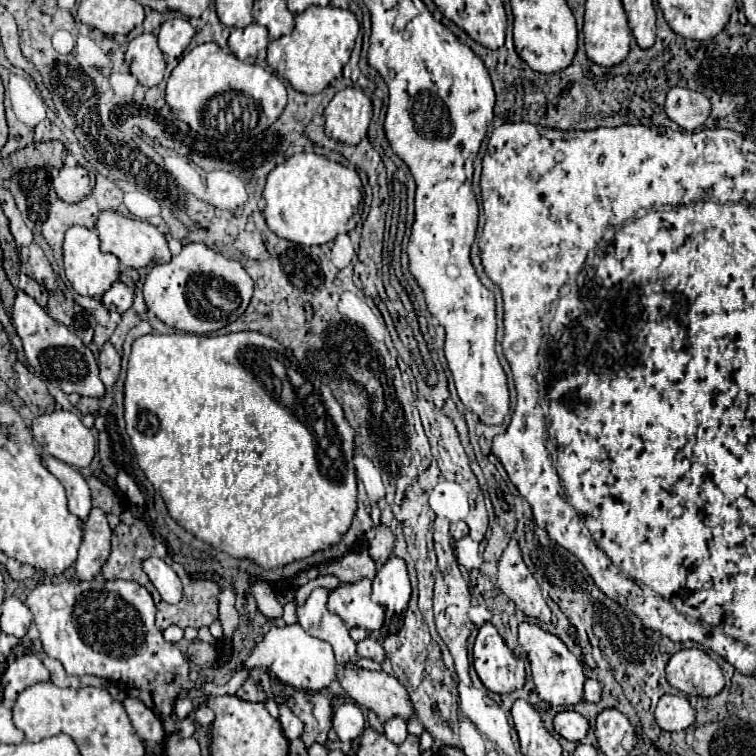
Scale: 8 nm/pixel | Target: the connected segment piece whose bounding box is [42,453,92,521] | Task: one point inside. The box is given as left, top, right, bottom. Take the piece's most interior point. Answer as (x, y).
(76, 487)

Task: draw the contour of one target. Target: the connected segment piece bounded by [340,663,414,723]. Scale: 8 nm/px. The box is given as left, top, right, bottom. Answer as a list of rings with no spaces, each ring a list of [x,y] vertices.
[[[348,663],[344,665],[340,683],[360,707],[374,711],[382,723],[392,717],[402,717],[404,721],[414,717],[410,695],[406,693],[404,685],[390,673],[354,669],[354,665]]]

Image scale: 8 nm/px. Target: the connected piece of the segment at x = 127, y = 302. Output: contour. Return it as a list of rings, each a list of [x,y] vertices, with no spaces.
[[[116,281],[112,285],[112,289],[102,297],[102,303],[108,311],[118,311],[118,313],[124,313],[132,307],[132,299],[134,295],[130,293],[130,289],[122,283],[122,281]]]

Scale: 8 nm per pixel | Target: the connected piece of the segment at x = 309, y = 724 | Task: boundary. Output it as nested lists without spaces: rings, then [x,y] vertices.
[[[286,687],[286,701],[296,717],[304,723],[302,741],[306,747],[312,743],[326,743],[332,727],[332,705],[324,693],[308,693]]]

